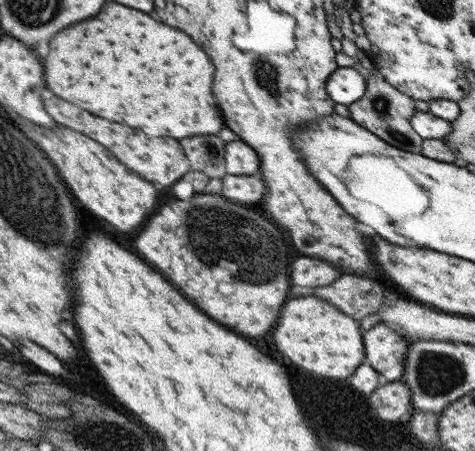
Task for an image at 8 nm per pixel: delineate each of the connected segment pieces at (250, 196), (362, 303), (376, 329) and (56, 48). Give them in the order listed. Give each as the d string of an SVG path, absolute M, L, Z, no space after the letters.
M259 172L255 175L230 175L224 174L221 180L221 196L231 202L257 202L263 198L265 192L262 176Z
M351 273L340 274L335 282L315 288L313 294L355 320L375 313L385 297L379 284L371 282L369 277Z
M375 323L362 338L364 360L382 376L385 382L401 380L408 342L398 331Z
M103 4L101 12L85 18L49 40L47 56L43 60L45 86L69 104L75 104L99 118L143 130L147 136L187 138L195 134L217 134L221 116L211 96L213 66L201 48L189 36L171 26L151 20L139 10L119 4Z

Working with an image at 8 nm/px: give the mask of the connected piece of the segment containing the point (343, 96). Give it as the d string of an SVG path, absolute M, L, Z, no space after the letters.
M337 68L325 81L325 90L333 103L347 107L363 96L365 81L363 76L351 68Z

